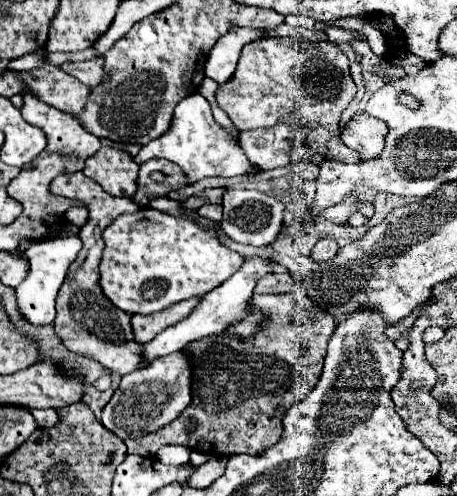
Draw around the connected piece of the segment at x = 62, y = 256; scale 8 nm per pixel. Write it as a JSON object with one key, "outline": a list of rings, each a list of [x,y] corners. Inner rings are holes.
{"outline":[[[57,237],[55,239],[41,239],[37,243],[33,243],[25,255],[31,263],[31,271],[29,275],[25,277],[25,281],[17,287],[17,303],[19,303],[19,311],[33,323],[33,325],[39,325],[39,323],[51,323],[53,319],[53,303],[55,303],[55,295],[57,295],[57,289],[61,287],[65,275],[67,275],[67,269],[71,265],[71,259],[75,259],[77,251],[81,249],[81,241],[79,237],[63,237],[59,243],[59,249],[57,249]]]}

